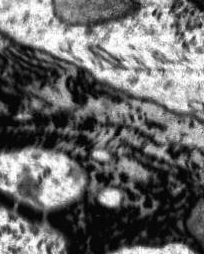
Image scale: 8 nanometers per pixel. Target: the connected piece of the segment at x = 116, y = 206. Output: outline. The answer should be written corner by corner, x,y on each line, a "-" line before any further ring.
108,186
108,188
104,188
104,190
98,192
96,200
98,200
98,204
100,204
102,208
106,208
106,210
120,210
124,200
124,190
122,190
122,188
112,188
112,186

